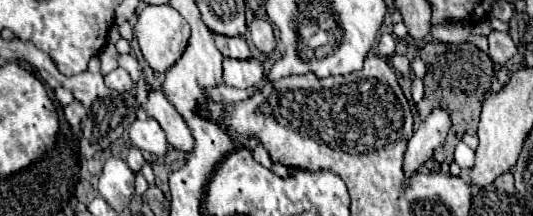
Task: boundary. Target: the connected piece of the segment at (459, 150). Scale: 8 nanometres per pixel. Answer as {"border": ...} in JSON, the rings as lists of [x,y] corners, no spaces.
{"border":[[[459,142],[457,148],[455,148],[455,162],[461,168],[471,168],[473,166],[473,160],[475,160],[475,152],[465,142]]]}

